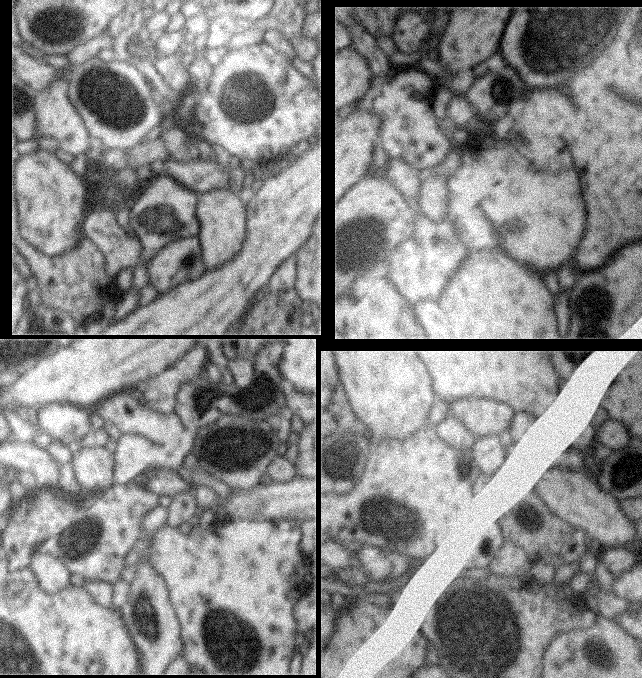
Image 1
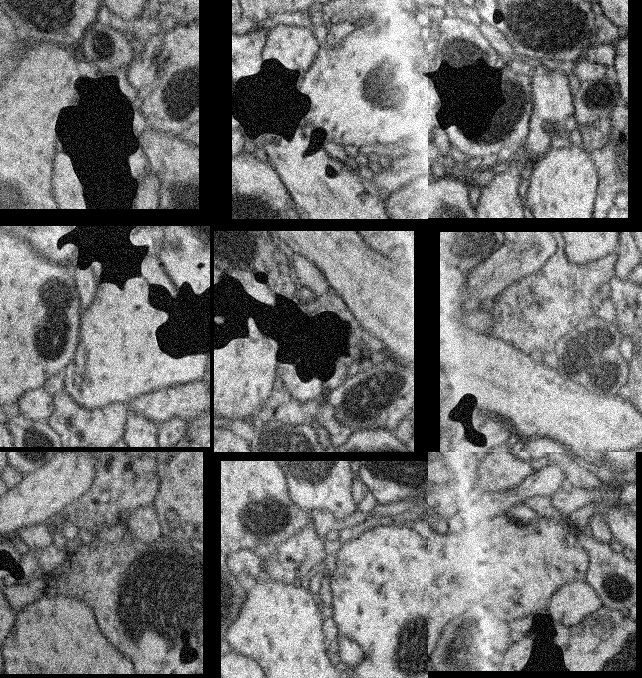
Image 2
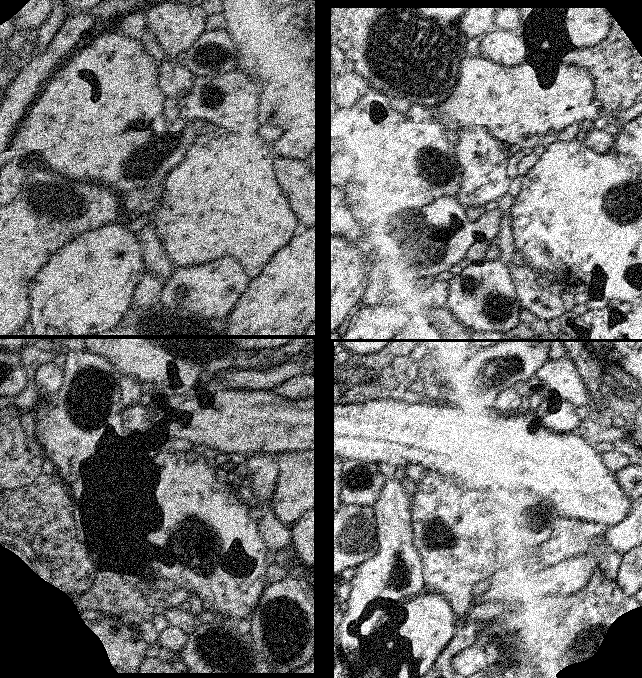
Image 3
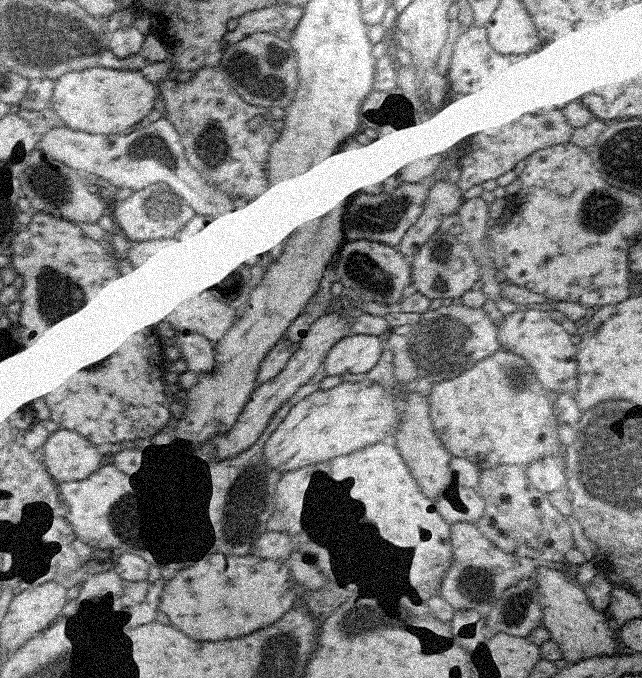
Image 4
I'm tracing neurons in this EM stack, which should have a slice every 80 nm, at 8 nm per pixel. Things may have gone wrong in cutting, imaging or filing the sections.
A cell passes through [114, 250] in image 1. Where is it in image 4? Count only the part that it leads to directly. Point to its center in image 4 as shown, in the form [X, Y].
[153, 154]

